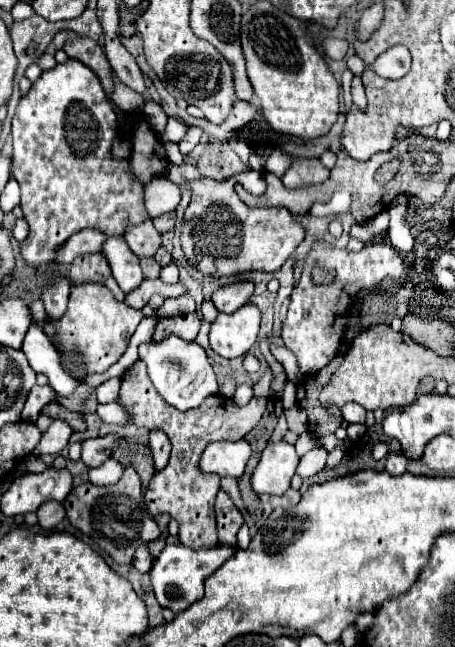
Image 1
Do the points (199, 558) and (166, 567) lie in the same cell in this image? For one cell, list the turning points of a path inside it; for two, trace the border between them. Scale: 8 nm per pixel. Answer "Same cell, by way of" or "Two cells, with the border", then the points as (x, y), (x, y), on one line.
Same cell, by way of (184, 573)

